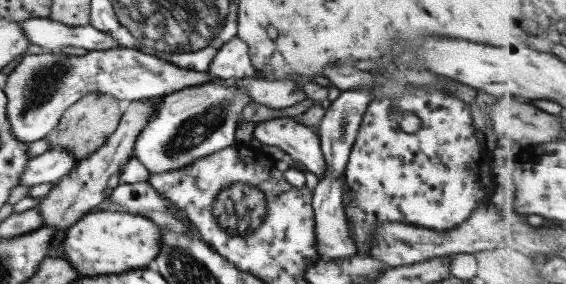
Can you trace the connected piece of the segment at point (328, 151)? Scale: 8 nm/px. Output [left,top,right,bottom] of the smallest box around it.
[311,89,372,261]

